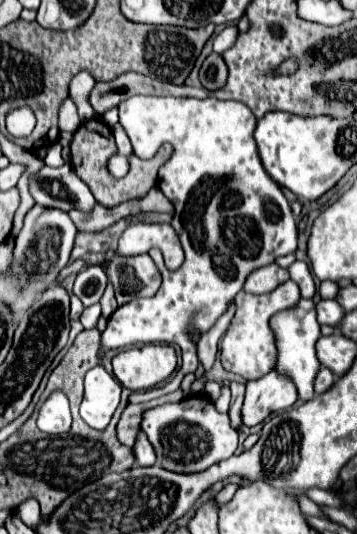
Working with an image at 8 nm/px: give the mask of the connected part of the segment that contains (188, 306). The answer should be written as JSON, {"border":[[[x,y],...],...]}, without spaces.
{"border":[[[139,94],[119,104],[119,122],[125,128],[127,136],[131,138],[133,152],[141,159],[152,158],[163,142],[169,142],[175,148],[171,160],[159,168],[157,188],[175,206],[171,226],[183,244],[185,264],[179,270],[171,272],[165,268],[161,252],[151,250],[149,256],[153,258],[155,266],[159,268],[163,276],[163,284],[159,292],[153,298],[139,298],[139,300],[119,306],[111,314],[107,328],[103,332],[103,340],[101,340],[103,348],[125,348],[125,346],[135,346],[135,344],[151,344],[151,342],[177,344],[181,348],[183,366],[177,370],[175,378],[171,378],[161,388],[135,392],[135,396],[129,396],[129,402],[147,402],[147,400],[153,400],[157,396],[177,390],[183,376],[187,372],[195,372],[195,368],[199,366],[199,358],[195,356],[197,350],[189,338],[189,328],[193,326],[201,334],[207,332],[215,324],[215,320],[225,312],[229,300],[233,300],[235,294],[243,288],[249,272],[275,262],[275,258],[279,256],[295,252],[297,226],[291,214],[291,206],[287,198],[283,196],[279,184],[265,172],[259,160],[257,146],[253,140],[253,130],[255,130],[257,120],[243,102],[231,102],[231,100],[223,102],[213,96],[205,100],[197,100],[197,98],[175,98],[175,96],[157,98],[157,96]]]}

